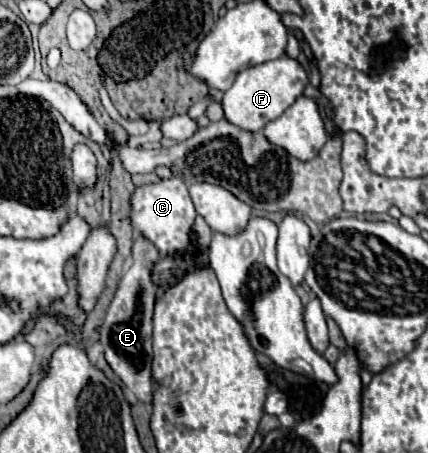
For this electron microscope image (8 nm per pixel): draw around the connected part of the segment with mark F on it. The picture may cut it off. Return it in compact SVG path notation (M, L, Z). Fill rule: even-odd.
M286 54L276 60L268 60L258 66L246 68L238 74L232 88L228 88L224 94L222 100L224 116L228 118L228 122L244 130L252 130L252 132L262 130L270 120L276 120L288 106L292 106L298 96L302 96L308 82L310 80L302 64L296 58L290 58Z

